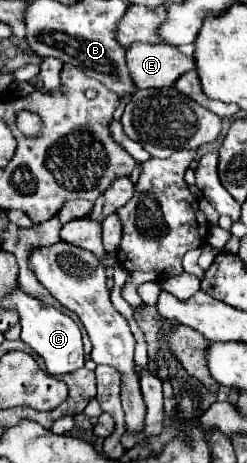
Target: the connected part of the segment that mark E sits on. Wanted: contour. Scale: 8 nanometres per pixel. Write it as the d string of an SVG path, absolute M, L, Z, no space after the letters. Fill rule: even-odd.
M133 43L127 47L127 67L139 89L173 87L179 75L195 69L195 59L165 43Z

